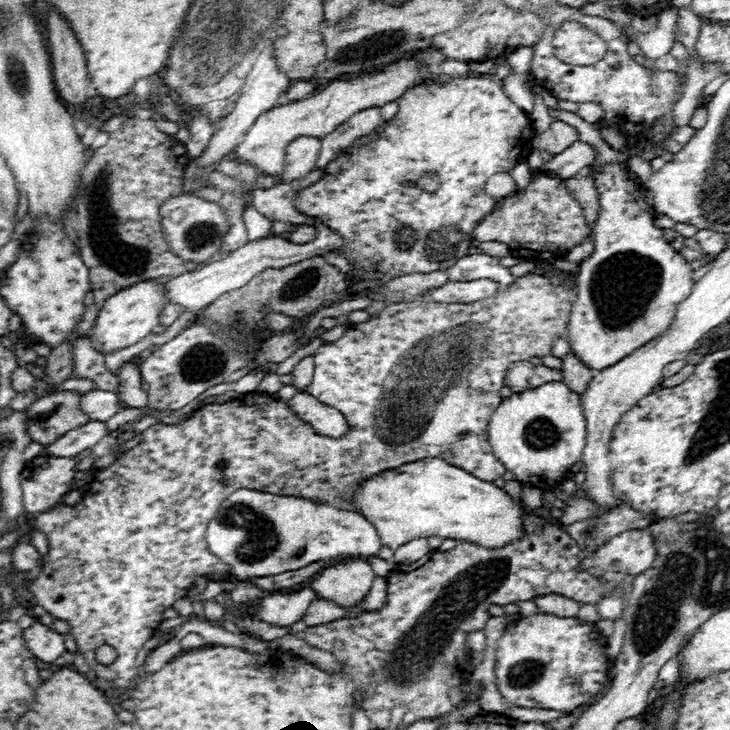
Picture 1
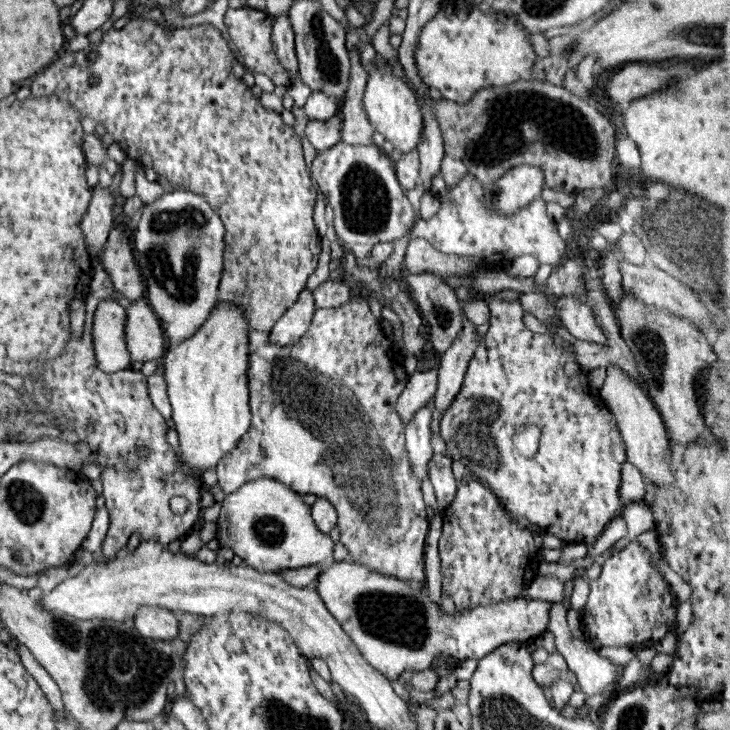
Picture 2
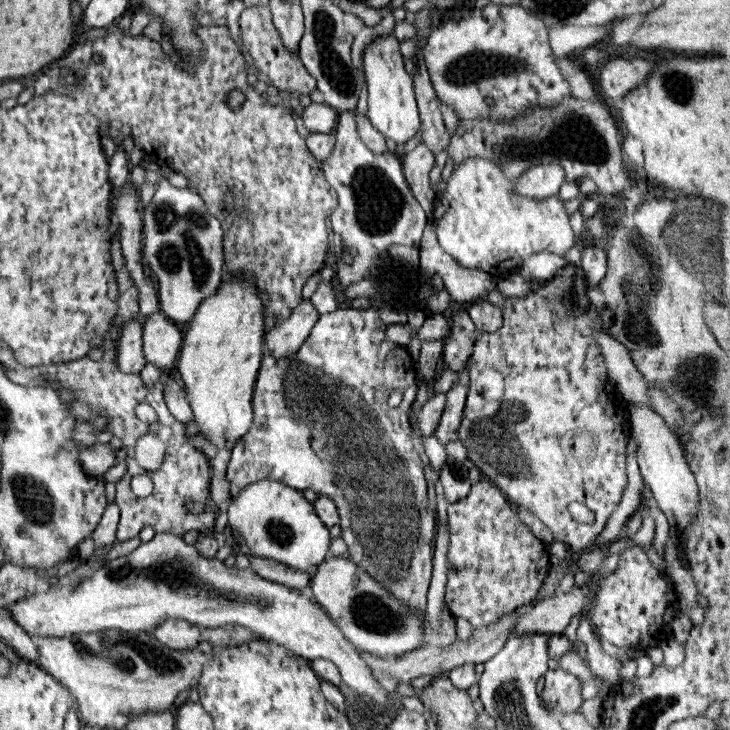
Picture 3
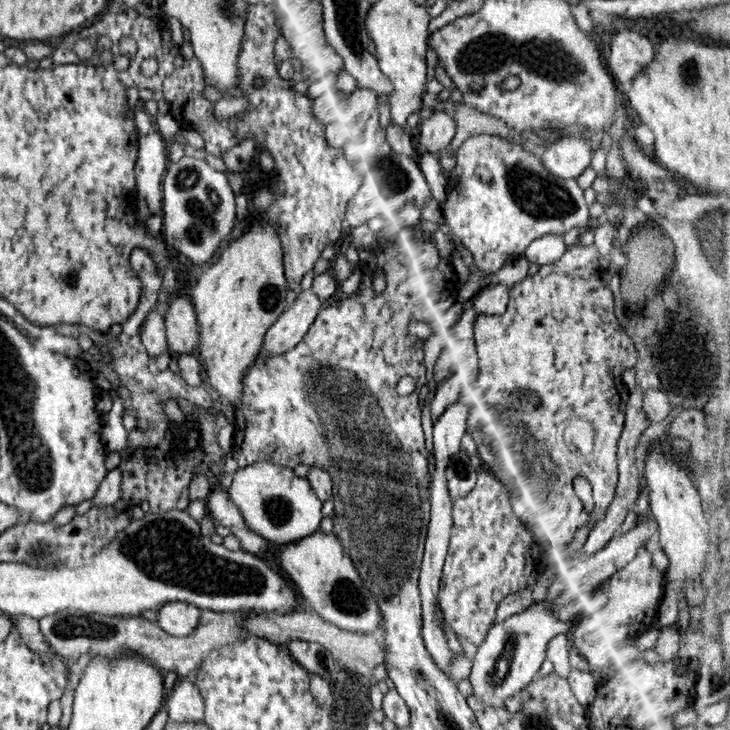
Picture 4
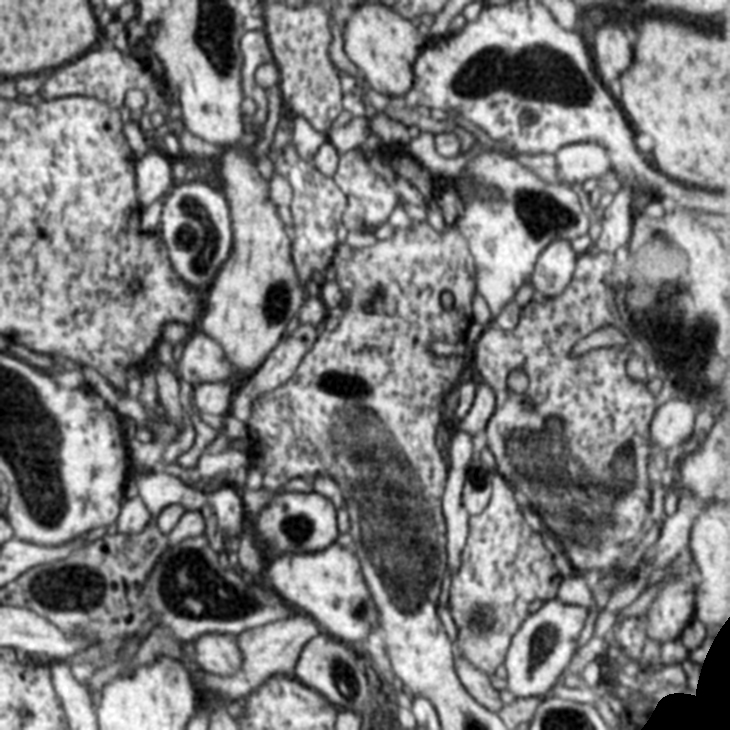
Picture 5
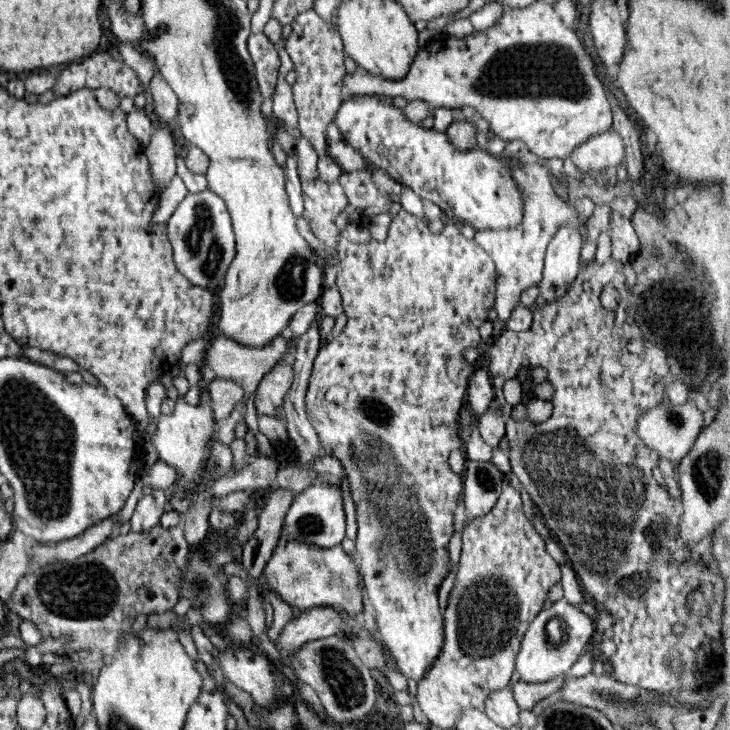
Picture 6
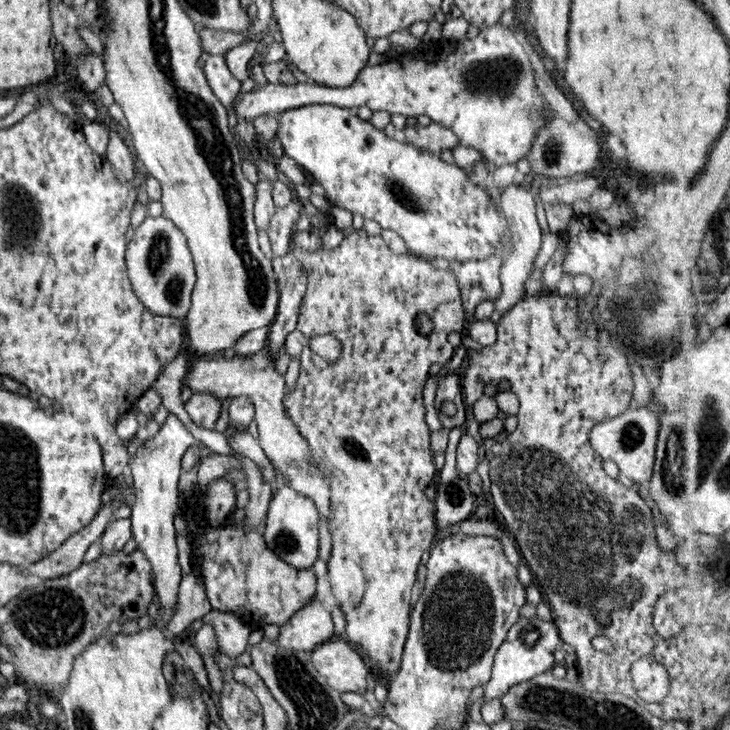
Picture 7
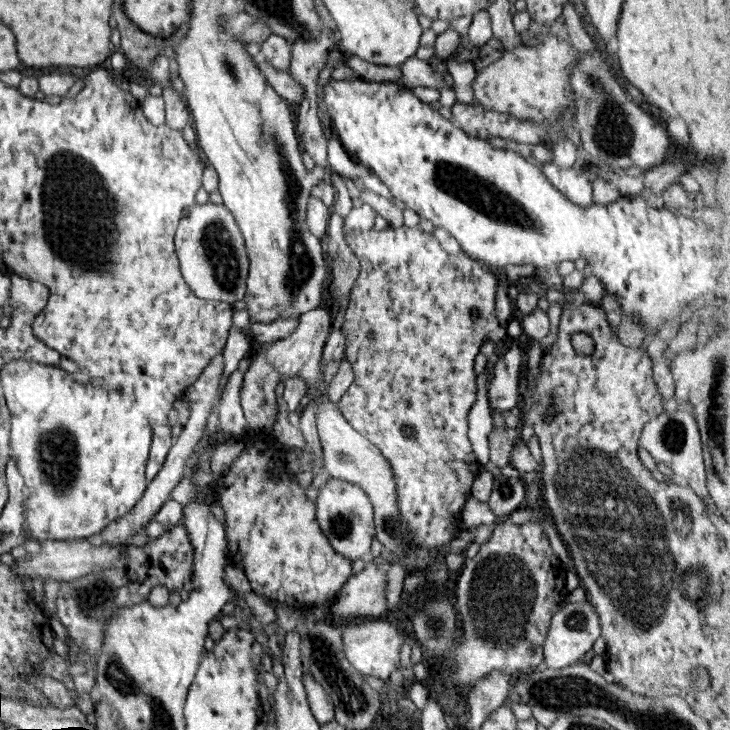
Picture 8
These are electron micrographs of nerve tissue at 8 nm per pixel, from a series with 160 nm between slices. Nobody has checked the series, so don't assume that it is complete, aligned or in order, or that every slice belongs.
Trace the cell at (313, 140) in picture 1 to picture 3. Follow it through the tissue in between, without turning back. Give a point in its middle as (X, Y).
(633, 386)

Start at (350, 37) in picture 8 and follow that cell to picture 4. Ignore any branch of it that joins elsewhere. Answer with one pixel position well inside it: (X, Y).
(399, 27)

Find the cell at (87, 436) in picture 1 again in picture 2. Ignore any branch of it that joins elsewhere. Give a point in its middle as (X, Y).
(284, 36)

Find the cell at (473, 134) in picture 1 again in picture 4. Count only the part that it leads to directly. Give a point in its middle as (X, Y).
(550, 393)

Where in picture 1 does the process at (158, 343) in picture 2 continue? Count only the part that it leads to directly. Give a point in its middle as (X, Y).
(347, 581)

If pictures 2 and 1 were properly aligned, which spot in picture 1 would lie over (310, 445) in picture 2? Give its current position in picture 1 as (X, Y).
(453, 389)

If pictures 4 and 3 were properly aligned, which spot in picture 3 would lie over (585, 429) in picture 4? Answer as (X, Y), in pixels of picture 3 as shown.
(596, 440)

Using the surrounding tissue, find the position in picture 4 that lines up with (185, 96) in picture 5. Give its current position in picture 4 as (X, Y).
(202, 70)

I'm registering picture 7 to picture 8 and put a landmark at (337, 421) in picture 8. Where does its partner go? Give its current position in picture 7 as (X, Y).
(296, 437)

